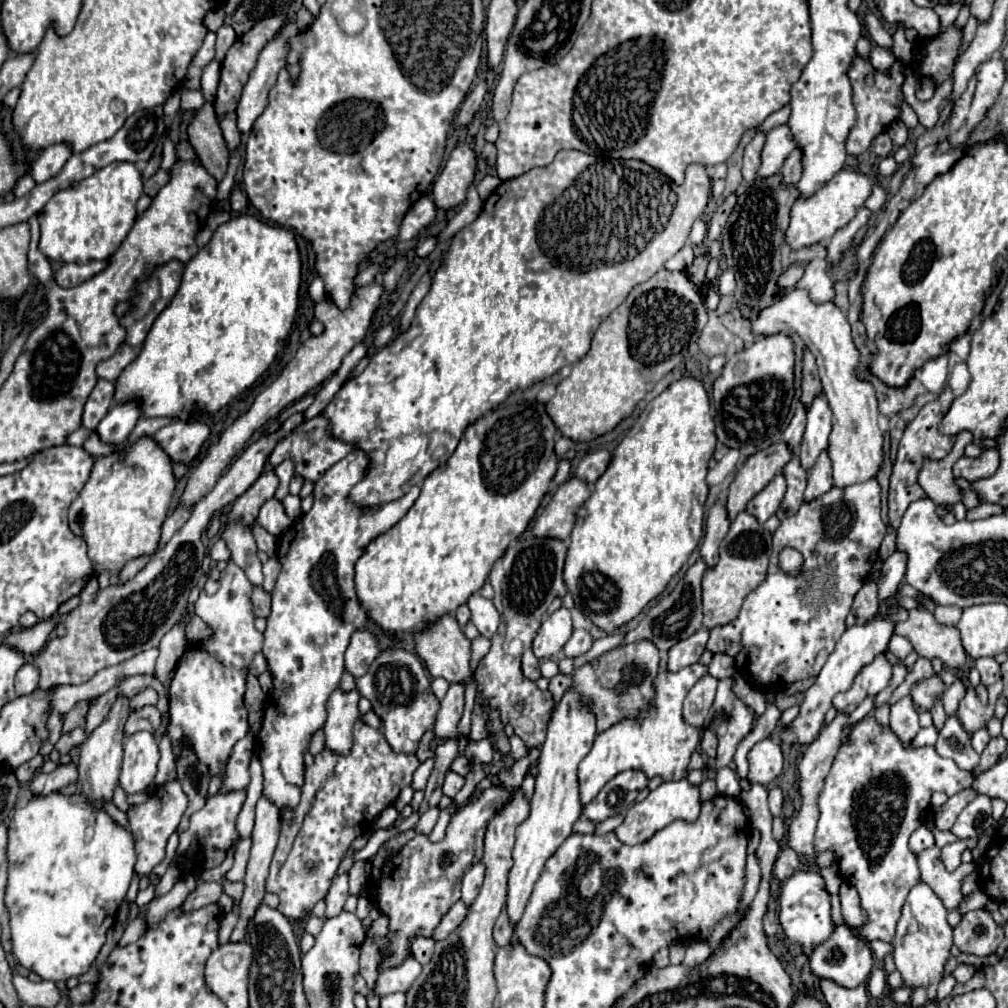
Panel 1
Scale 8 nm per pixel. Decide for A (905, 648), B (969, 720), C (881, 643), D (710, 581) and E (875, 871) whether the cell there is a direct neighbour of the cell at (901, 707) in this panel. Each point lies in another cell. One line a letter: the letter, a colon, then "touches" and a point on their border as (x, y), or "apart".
A: apart
B: apart
C: apart
D: apart
E: touches (896, 735)

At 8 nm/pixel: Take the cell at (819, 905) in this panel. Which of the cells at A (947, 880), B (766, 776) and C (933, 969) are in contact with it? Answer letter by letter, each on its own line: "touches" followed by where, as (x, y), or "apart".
A: apart
B: apart
C: apart

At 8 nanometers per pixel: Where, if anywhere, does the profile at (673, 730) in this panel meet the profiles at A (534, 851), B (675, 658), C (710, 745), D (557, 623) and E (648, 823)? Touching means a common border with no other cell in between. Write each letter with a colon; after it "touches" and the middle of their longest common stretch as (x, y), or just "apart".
A: touches (577, 770)
B: touches (679, 669)
C: touches (699, 739)
D: apart
E: touches (675, 780)

